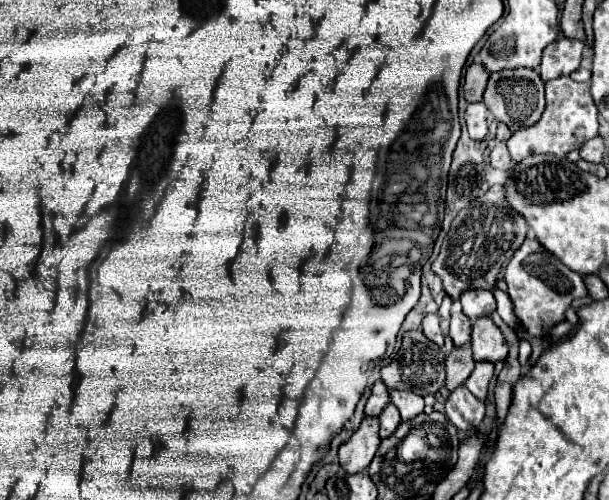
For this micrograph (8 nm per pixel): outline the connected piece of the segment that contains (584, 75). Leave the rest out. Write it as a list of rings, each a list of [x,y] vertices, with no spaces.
[[[586,40],[586,50],[584,50],[584,60],[582,60],[582,64],[580,64],[580,68],[578,70],[574,70],[572,74],[570,74],[570,78],[572,80],[576,80],[576,82],[590,82],[590,56],[592,56],[592,50],[590,50],[590,44],[588,44],[588,40]]]

